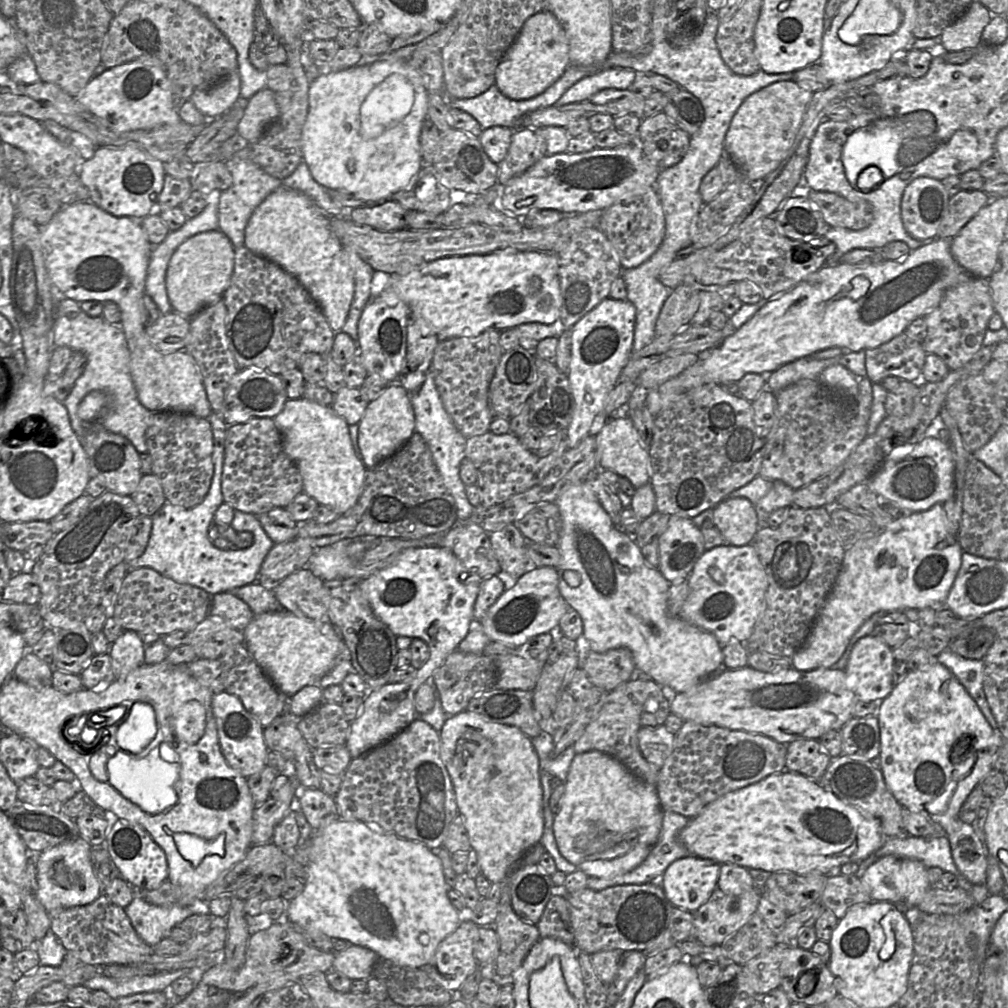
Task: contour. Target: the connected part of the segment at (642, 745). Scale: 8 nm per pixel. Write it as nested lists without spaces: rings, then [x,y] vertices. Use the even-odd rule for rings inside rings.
[[[664,724],[641,727],[638,731],[638,746],[643,757],[661,769],[674,748],[675,734]]]

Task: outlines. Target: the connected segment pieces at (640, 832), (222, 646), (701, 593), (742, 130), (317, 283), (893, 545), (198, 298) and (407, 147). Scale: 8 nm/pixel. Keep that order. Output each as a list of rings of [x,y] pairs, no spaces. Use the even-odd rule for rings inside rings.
[[[591,750],[576,754],[570,765],[568,776],[563,783],[565,793],[562,797],[562,805],[558,813],[554,816],[553,831],[558,849],[561,855],[570,863],[574,864],[579,870],[583,871],[588,877],[612,878],[632,871],[638,867],[649,855],[652,847],[657,842],[662,828],[663,812],[660,800],[656,792],[656,786],[651,785],[636,777],[621,761],[597,750]]]
[[[208,616],[189,632],[189,645],[195,650],[197,659],[218,659],[227,649],[244,641],[244,633],[220,617]]]
[[[725,544],[706,550],[695,563],[687,582],[689,595],[681,610],[681,617],[685,621],[710,632],[721,645],[746,642],[749,639],[765,610],[765,595],[768,588],[767,575],[752,544],[743,546]],[[711,568],[719,568],[723,572],[725,583],[718,583],[710,576]]]
[[[779,81],[764,87],[751,95],[749,95],[735,112],[724,140],[724,153],[730,158],[735,166],[745,175],[749,181],[755,181],[765,178],[769,173],[778,168],[778,166],[786,159],[790,148],[792,147],[798,130],[805,116],[807,107],[811,101],[813,92],[802,89],[795,81]]]
[[[279,187],[253,211],[245,227],[245,247],[279,265],[294,276],[307,290],[311,298],[320,307],[330,328],[341,332],[354,296],[354,272],[349,263],[345,247],[330,229],[330,217],[327,211],[319,207],[307,195],[286,187]]]
[[[941,503],[898,518],[878,535],[847,547],[831,592],[818,611],[805,642],[791,657],[792,667],[800,671],[833,667],[852,635],[878,611],[944,606],[961,566],[962,553],[957,535],[947,530]]]
[[[218,230],[196,234],[175,250],[166,271],[166,290],[173,311],[191,319],[200,310],[222,299],[234,268],[234,246]]]
[[[377,60],[369,64],[358,64],[341,71],[324,70],[316,79],[310,81],[309,110],[302,131],[303,160],[307,163],[314,180],[325,188],[346,190],[367,203],[385,201],[394,193],[404,189],[424,165],[420,134],[423,123],[428,118],[429,94],[430,92],[426,87],[424,78],[410,66],[408,60]]]

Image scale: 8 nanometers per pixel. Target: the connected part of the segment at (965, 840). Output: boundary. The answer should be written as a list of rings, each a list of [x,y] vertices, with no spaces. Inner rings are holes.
[[[931,662],[925,668],[920,670],[909,670],[905,678],[894,686],[891,693],[878,703],[877,718],[880,728],[880,754],[876,762],[882,771],[887,788],[902,807],[907,808],[912,812],[922,814],[934,824],[939,825],[941,831],[950,842],[954,863],[962,875],[975,885],[986,885],[987,866],[990,855],[984,842],[984,838],[979,837],[976,834],[973,825],[963,822],[959,817],[959,813],[963,803],[972,790],[978,786],[980,781],[993,769],[993,764],[1001,747],[1001,735],[994,733],[978,705],[966,691],[964,686],[946,666],[939,662]],[[961,739],[968,739],[967,742],[969,744],[969,750],[960,759],[953,758],[954,745]]]

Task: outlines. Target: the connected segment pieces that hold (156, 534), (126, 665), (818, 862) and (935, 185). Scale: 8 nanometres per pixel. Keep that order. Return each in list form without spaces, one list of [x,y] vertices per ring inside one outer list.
[[[212,412],[208,420],[213,432],[212,460],[214,474],[210,489],[202,503],[193,508],[184,508],[166,502],[153,516],[152,532],[145,552],[129,563],[129,570],[139,567],[152,568],[175,582],[202,588],[210,595],[230,592],[252,583],[258,583],[262,563],[275,543],[270,539],[257,517],[235,510],[231,527],[237,532],[251,532],[253,544],[245,549],[221,550],[209,538],[209,530],[214,523],[214,515],[224,502],[221,476],[225,457],[225,438],[228,425],[219,413]]]
[[[122,632],[108,650],[115,679],[125,678],[131,671],[145,664],[145,648],[137,632]]]
[[[785,770],[721,796],[699,815],[690,818],[679,839],[691,855],[718,864],[734,864],[770,873],[790,871],[806,874],[818,871],[826,875],[833,867],[867,859],[881,848],[886,838],[876,819],[824,790],[818,782]]]
[[[918,177],[911,181],[901,198],[901,218],[906,231],[923,242],[937,238],[949,200],[940,180]]]

